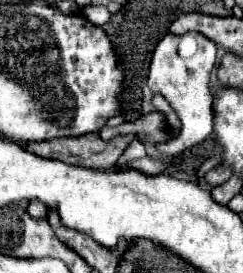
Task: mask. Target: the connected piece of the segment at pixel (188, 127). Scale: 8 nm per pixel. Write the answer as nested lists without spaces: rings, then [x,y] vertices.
[[[186,32],[184,36],[166,34],[158,42],[150,62],[148,86],[154,94],[162,94],[170,102],[172,110],[178,114],[182,122],[182,130],[178,138],[172,138],[166,144],[158,144],[160,156],[164,158],[178,156],[184,150],[196,148],[210,138],[214,128],[214,120],[212,120],[214,110],[212,110],[212,92],[208,88],[208,82],[216,66],[216,54],[218,54],[216,44],[198,32]]]

